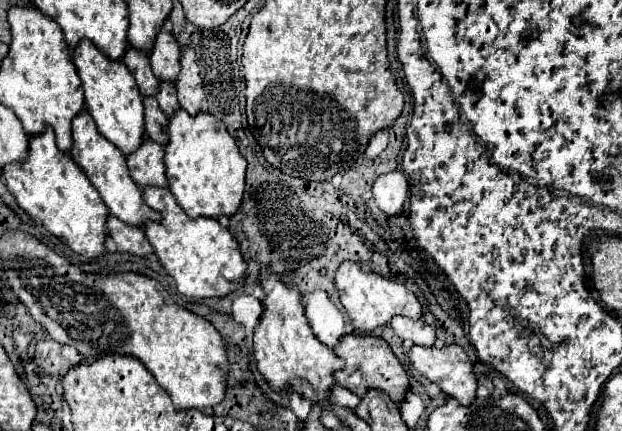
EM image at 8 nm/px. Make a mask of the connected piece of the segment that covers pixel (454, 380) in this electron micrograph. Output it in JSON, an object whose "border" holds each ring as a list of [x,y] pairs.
{"border":[[[413,346],[409,358],[413,368],[435,382],[447,396],[457,398],[463,406],[469,406],[475,400],[477,378],[471,360],[461,346]]]}

